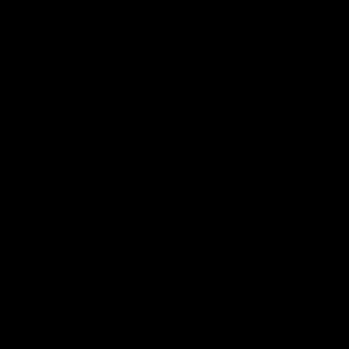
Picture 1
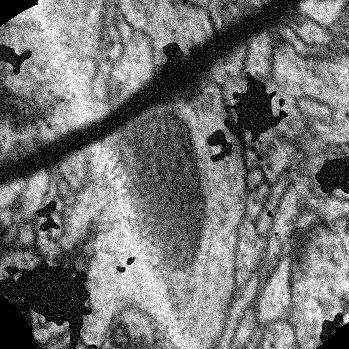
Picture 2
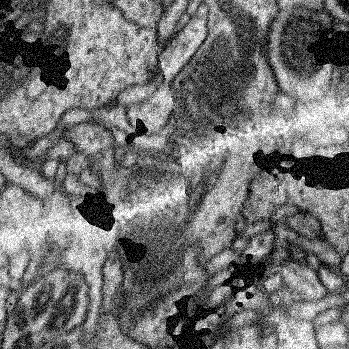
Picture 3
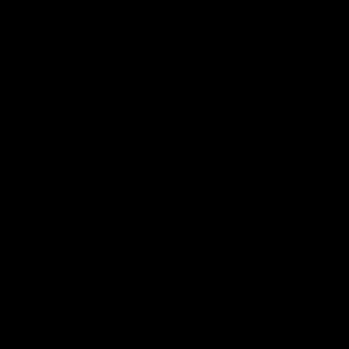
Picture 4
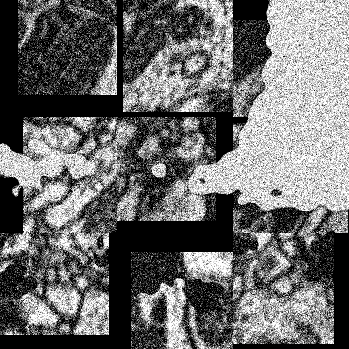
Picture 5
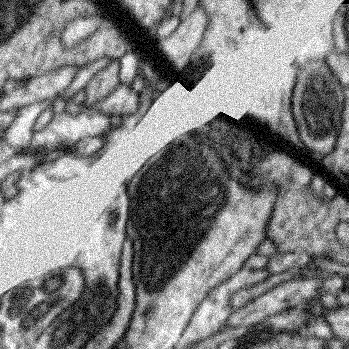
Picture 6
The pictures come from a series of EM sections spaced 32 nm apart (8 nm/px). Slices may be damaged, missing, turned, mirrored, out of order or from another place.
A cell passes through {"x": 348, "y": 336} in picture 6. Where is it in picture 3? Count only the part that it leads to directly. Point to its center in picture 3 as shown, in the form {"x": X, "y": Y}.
{"x": 297, "y": 275}

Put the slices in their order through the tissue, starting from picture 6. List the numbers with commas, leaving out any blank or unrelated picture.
6, 2, 5, 3

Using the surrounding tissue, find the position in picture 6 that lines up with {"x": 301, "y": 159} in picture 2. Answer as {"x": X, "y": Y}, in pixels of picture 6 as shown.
{"x": 313, "y": 268}

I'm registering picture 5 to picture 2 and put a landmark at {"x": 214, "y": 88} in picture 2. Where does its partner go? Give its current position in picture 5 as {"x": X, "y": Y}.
{"x": 234, "y": 290}

